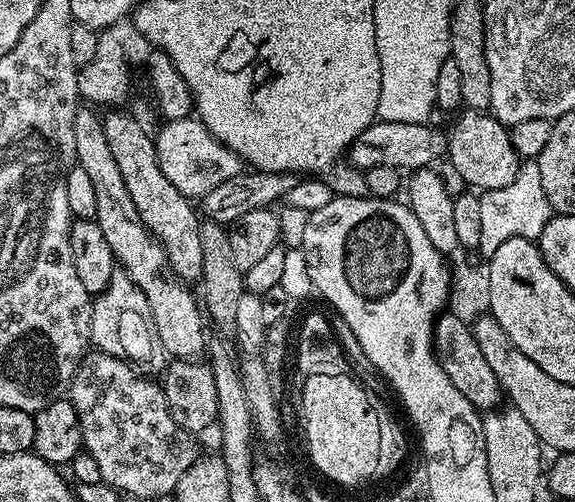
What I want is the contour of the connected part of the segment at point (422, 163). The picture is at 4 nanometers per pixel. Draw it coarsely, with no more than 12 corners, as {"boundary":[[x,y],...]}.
{"boundary":[[376,120],[348,149],[359,170],[414,171],[447,153],[435,124]]}

